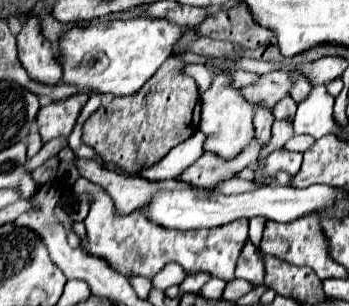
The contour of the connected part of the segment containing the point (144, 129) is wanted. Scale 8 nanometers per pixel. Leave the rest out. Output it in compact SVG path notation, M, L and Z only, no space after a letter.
M169 58L165 64L143 84L143 88L131 96L117 96L97 112L93 112L83 124L83 142L97 150L101 160L117 166L125 176L135 176L143 168L149 168L161 160L171 148L195 134L199 124L199 106L193 106L193 96L189 96L189 78L179 72L181 60Z

